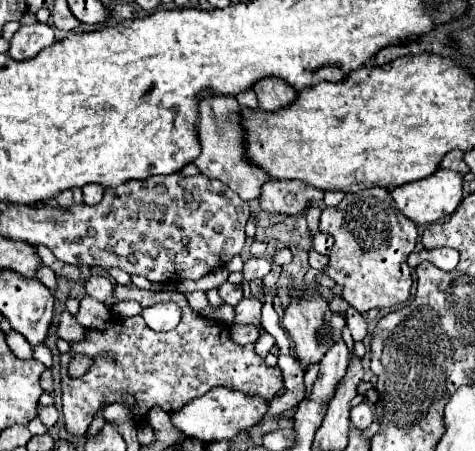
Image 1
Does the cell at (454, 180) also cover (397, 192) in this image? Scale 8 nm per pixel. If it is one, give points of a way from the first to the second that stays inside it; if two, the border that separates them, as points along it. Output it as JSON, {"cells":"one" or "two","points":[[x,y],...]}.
{"cells":"one","points":[[434,188]]}

